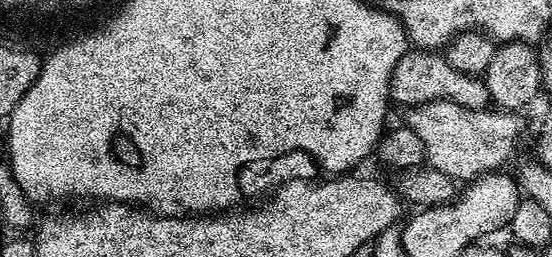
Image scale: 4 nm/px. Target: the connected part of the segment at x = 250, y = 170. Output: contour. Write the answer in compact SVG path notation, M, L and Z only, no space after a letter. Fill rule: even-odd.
M285 148L285 152L269 152L269 156L257 156L257 160L245 160L245 164L237 164L233 168L233 196L237 201L251 202L252 207L261 208L267 202L277 200L277 196L286 188L301 185L304 190L309 188L324 187L325 184L336 183L346 175L341 168L329 168L313 148Z

